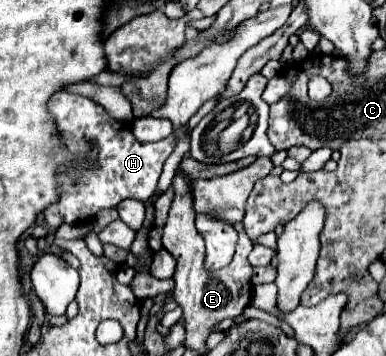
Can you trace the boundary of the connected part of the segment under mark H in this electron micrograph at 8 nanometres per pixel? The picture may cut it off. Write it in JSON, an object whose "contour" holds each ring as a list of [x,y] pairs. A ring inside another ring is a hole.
{"contour":[[[68,91],[56,93],[50,99],[48,109],[56,117],[60,135],[64,135],[64,141],[68,143],[70,151],[74,151],[80,157],[90,147],[90,139],[96,141],[96,147],[100,151],[100,167],[92,167],[92,171],[82,171],[82,177],[78,181],[74,181],[72,177],[60,179],[62,197],[58,203],[44,211],[44,221],[48,227],[60,227],[62,223],[80,223],[92,219],[92,215],[96,215],[100,209],[116,207],[124,199],[146,201],[154,195],[164,161],[176,147],[174,133],[156,143],[140,143],[134,139],[130,125],[110,117],[104,111],[104,107],[96,105],[94,101]]]}

